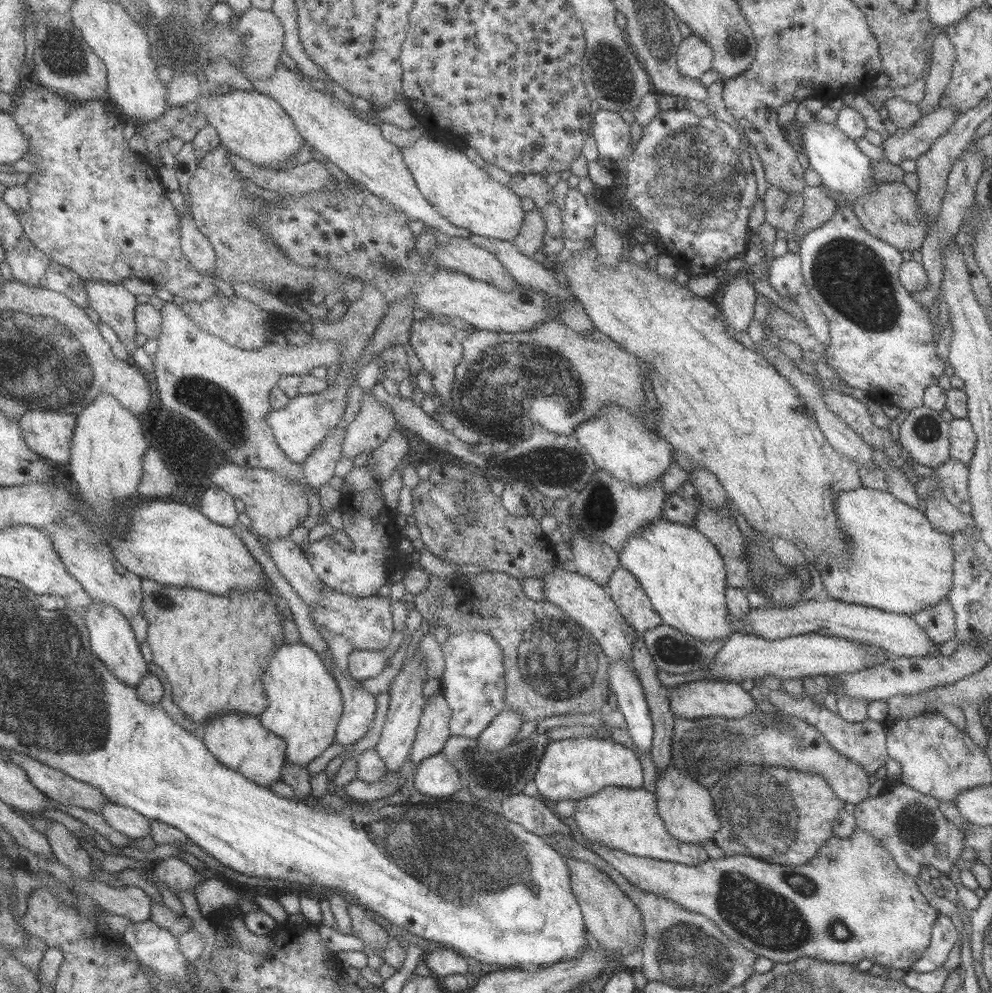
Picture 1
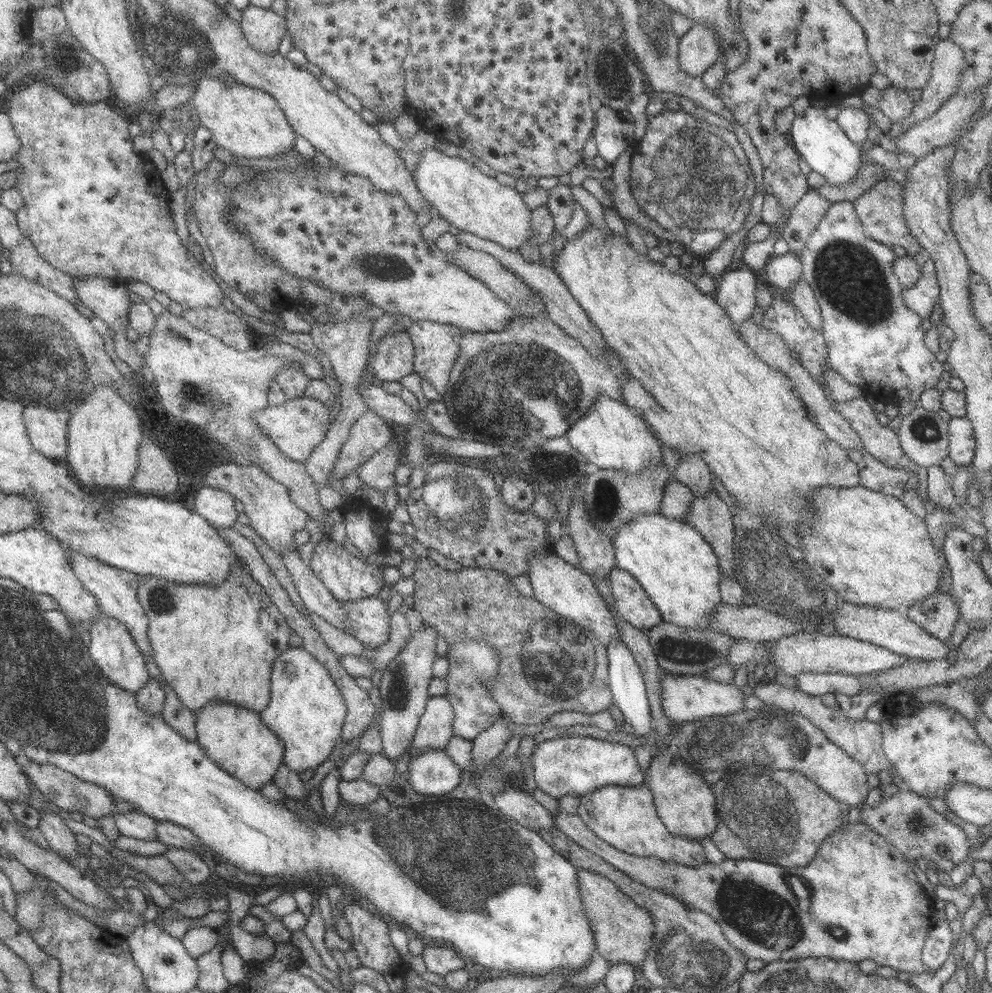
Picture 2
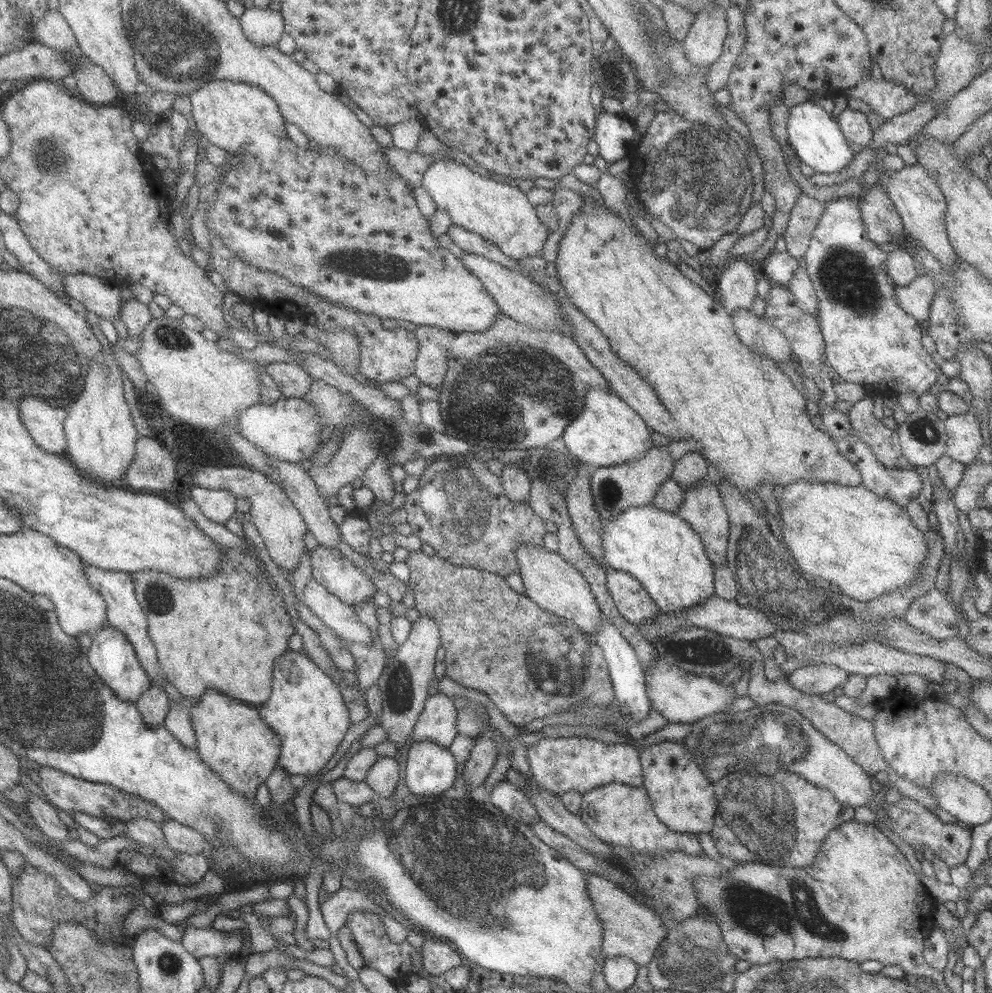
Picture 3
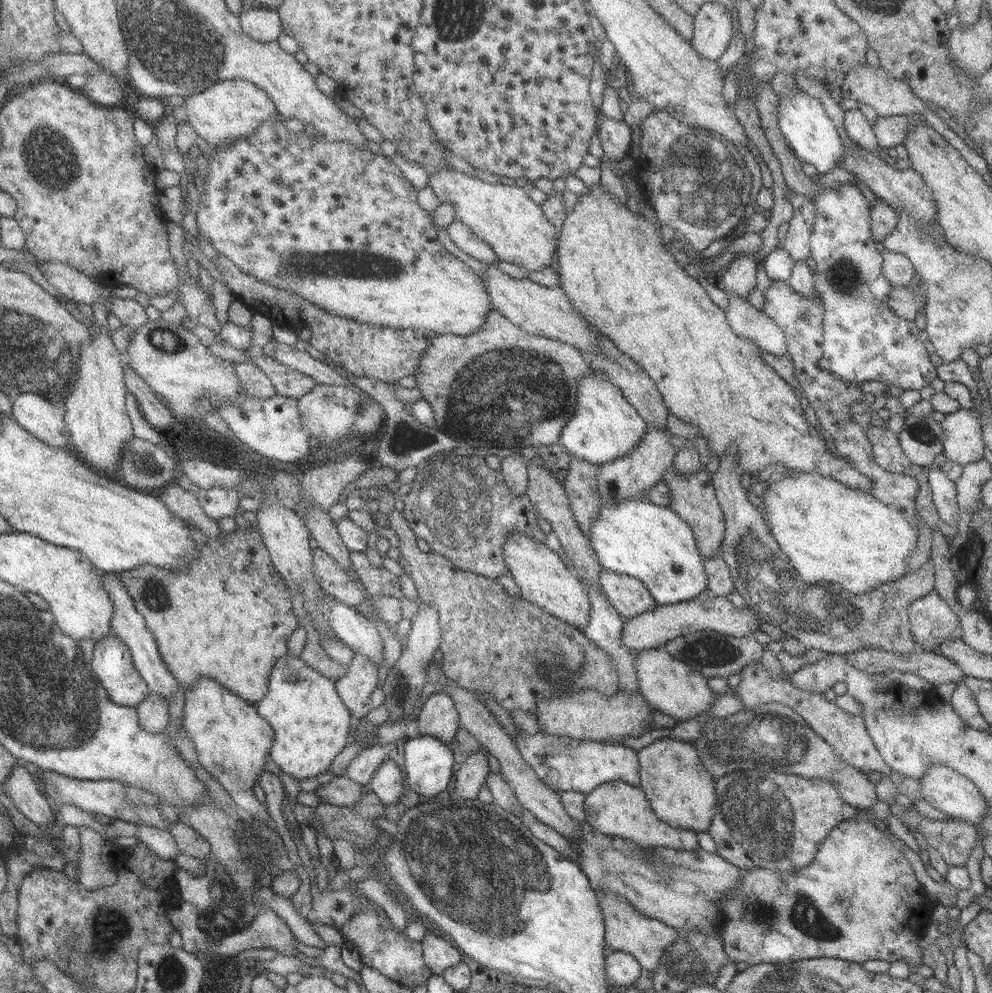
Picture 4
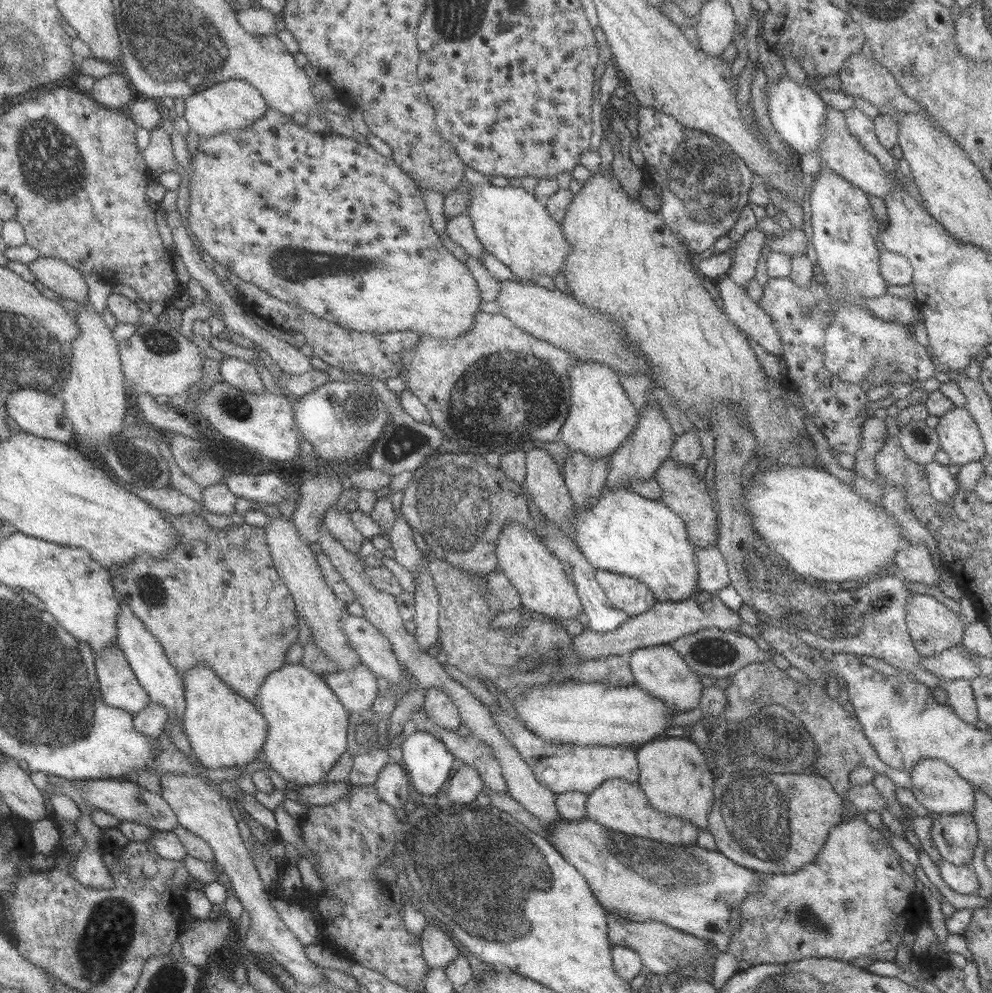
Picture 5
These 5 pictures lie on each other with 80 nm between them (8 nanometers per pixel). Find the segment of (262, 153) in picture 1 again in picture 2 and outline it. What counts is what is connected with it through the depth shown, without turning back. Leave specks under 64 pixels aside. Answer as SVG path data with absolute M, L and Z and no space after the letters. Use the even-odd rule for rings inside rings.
M214 77L201 78L193 90L190 105L195 109L198 122L210 130L218 147L233 155L246 158L277 156L286 149L294 148L294 130L286 120L278 101L259 88L242 83L227 85Z

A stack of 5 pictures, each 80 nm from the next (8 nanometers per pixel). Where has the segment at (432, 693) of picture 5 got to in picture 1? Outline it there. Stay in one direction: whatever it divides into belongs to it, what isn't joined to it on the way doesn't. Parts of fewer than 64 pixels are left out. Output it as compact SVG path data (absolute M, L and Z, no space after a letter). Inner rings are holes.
M440 692L426 698L424 711L409 758L417 765L425 758L443 752L450 734L452 712Z

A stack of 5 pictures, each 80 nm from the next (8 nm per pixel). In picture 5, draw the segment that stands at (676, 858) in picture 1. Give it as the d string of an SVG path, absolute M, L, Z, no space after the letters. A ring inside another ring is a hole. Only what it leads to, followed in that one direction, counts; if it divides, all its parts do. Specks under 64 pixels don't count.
M623 778L605 780L588 795L586 817L603 824L611 831L670 844L694 845L701 831L697 824L691 823L688 819L660 814L656 808L652 808L638 782Z

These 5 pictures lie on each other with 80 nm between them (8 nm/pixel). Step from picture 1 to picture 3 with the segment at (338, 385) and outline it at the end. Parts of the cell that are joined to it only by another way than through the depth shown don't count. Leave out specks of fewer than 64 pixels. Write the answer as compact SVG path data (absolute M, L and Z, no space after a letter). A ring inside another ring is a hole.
M280 397L271 403L251 404L239 414L237 426L239 433L267 456L298 464L314 455L326 434L313 404L303 398Z

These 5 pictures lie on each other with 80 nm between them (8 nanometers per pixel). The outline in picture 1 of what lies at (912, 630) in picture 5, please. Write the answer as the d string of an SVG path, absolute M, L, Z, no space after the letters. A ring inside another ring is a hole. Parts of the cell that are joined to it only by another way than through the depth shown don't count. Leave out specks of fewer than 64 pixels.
M949 597L926 607L923 611L915 612L911 617L935 643L943 645L956 635L956 615Z

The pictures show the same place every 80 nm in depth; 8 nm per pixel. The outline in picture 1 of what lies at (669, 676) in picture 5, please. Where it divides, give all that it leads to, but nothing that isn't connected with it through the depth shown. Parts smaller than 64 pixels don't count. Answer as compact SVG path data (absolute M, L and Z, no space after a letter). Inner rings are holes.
M688 682L676 686L676 688L668 688L670 709L674 713L675 718L694 718L706 717L726 717L726 718L742 718L750 713L760 712L756 708L754 699L741 688L740 684L732 682Z

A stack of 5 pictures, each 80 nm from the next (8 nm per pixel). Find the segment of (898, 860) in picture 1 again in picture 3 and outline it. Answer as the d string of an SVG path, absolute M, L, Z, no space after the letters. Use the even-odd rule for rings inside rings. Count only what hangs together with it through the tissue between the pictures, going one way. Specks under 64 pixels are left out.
M902 797L900 801L892 805L886 805L888 819L884 821L888 828L898 833L911 847L920 849L928 846L937 856L938 860L943 860L948 867L954 868L960 864L965 864L970 844L972 844L972 826L959 820L954 823L944 823L931 810L926 809L922 804L910 798Z

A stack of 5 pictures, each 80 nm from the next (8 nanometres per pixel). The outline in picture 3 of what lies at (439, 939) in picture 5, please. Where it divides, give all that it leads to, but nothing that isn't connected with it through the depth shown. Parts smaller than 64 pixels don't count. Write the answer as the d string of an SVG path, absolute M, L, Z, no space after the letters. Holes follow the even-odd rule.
M425 940L421 953L423 967L433 976L442 976L447 970L462 965L461 954L444 941Z

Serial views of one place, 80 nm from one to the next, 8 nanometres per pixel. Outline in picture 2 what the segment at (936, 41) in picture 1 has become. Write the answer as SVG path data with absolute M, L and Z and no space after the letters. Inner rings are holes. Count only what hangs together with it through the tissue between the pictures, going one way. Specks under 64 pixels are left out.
M949 38L942 39L935 48L935 57L932 61L931 76L928 84L922 90L921 99L915 102L912 112L900 120L892 122L893 125L889 130L892 139L902 136L909 128L912 128L917 122L936 114L940 107L952 96L957 93L959 89L963 72L967 67L965 52Z

